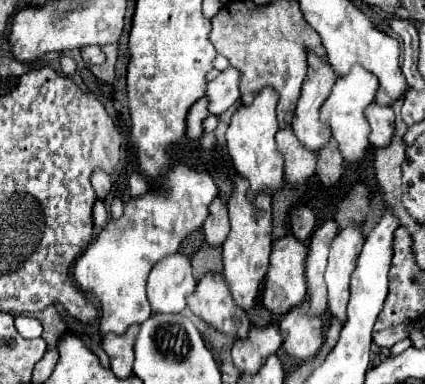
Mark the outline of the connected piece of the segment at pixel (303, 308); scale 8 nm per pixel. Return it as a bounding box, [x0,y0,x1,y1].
[279,302,323,362]

